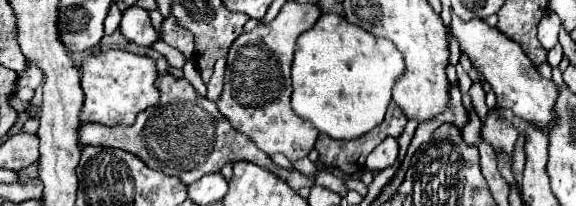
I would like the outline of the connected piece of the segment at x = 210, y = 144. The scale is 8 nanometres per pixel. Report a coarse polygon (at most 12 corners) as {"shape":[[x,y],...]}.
{"shape":[[161,74],[129,128],[81,124],[79,146],[119,148],[181,180],[181,168],[269,160],[185,78]]}

